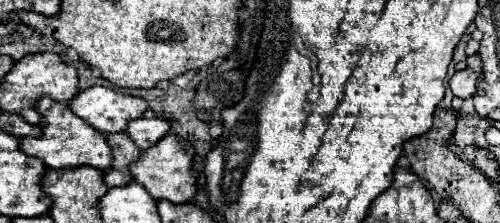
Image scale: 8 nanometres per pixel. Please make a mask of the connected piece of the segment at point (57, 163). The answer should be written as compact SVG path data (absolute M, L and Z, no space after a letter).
M54 103L46 113L42 113L42 135L40 137L24 137L20 139L20 149L32 157L38 157L44 161L50 169L74 169L80 165L92 165L96 169L108 169L112 165L112 151L108 149L108 143L104 141L104 135L100 135L94 127L90 127L86 121L82 121L78 115L74 115L68 105Z

